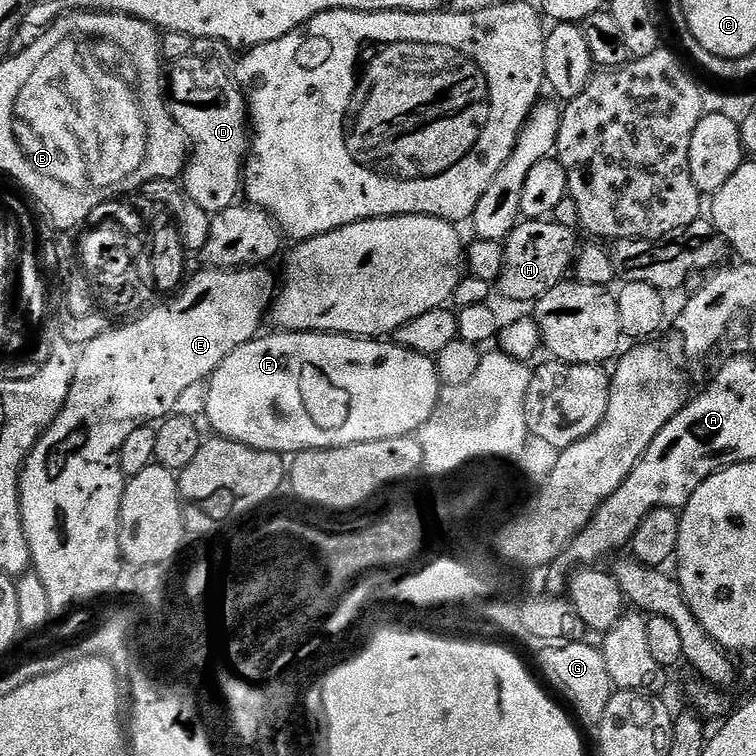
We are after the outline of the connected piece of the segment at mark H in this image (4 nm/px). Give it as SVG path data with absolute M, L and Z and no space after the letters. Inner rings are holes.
M524 220L517 223L504 245L504 265L500 271L498 292L506 298L535 302L543 298L554 286L565 283L567 274L573 267L578 243L577 233L571 228L555 222Z

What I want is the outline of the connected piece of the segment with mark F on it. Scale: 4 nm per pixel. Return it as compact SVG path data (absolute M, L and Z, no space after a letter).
M276 330L273 333L273 336L261 334L256 339L238 346L238 350L234 350L228 355L207 381L204 416L206 421L208 420L209 426L216 431L213 433L217 437L233 440L242 446L250 446L254 450L263 452L295 454L313 452L316 448L345 448L362 442L378 442L386 438L411 436L416 434L419 428L427 422L427 419L434 414L442 385L436 373L436 362L433 357L411 352L400 344L389 342L384 338L361 338L359 336L337 336L326 332L286 332L283 330Z

